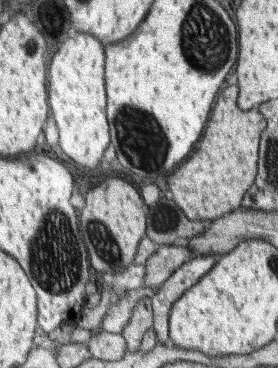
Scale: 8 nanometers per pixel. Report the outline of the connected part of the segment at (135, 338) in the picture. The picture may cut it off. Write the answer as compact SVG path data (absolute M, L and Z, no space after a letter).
M142 298L133 309L131 320L121 334L126 340L126 350L138 351L144 334L153 326L153 305L151 298Z

